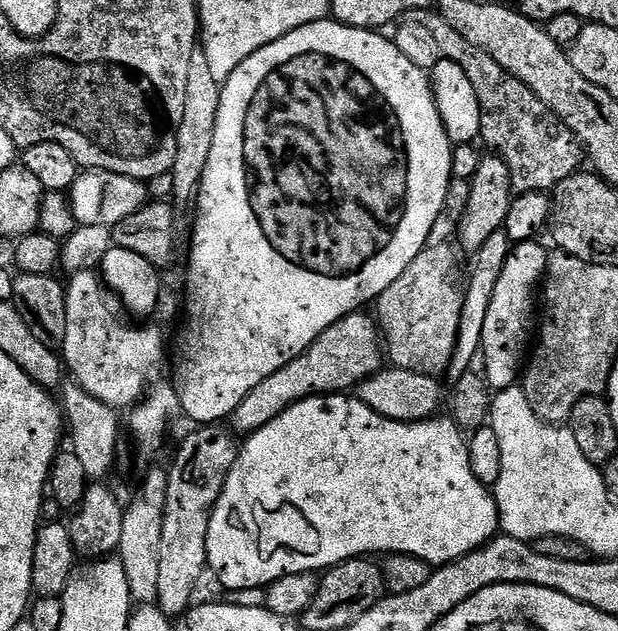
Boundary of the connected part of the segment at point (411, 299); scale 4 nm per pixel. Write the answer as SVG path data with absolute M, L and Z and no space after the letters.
M435 242L427 245L424 250L404 269L404 273L388 289L384 289L382 296L376 300L378 315L376 322L384 336L384 351L389 362L400 369L408 369L412 373L424 373L428 377L438 379L450 370L450 362L454 360L456 337L460 329L460 309L464 296L463 288L454 280L454 270L458 267L458 259L454 251L446 243Z

